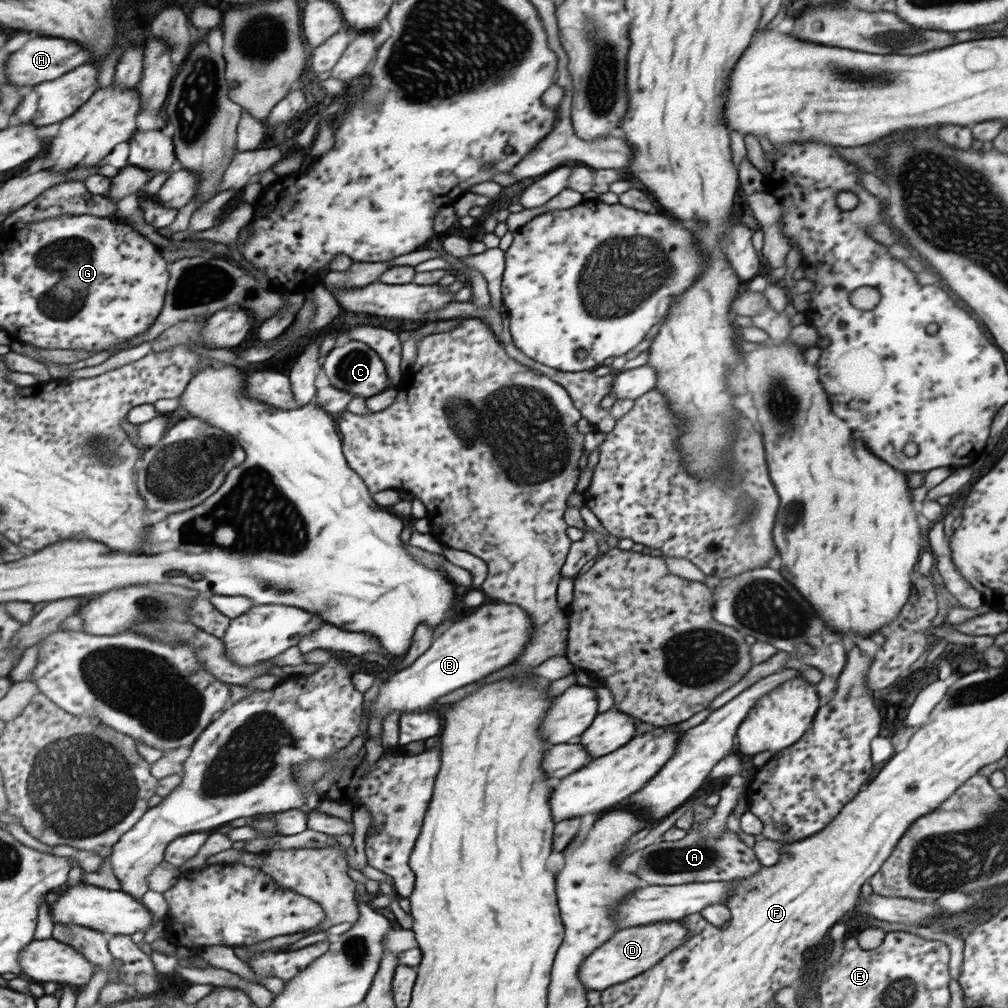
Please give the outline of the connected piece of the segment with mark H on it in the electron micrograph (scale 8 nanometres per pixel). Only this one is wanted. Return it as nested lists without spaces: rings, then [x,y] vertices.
[[[51,35],[35,38],[12,53],[8,64],[9,82],[13,82],[13,86],[31,86],[32,88],[35,84],[64,77],[65,74],[87,63],[90,58],[91,52],[85,46],[81,46],[81,42],[75,42],[69,38],[53,38]]]

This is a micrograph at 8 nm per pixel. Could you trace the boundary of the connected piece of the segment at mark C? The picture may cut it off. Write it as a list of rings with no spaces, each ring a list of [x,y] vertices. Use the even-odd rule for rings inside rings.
[[[350,340],[343,346],[331,349],[324,362],[324,370],[330,384],[335,390],[343,390],[351,395],[357,395],[367,399],[388,389],[385,363],[377,356],[377,353],[367,344],[356,340]]]

